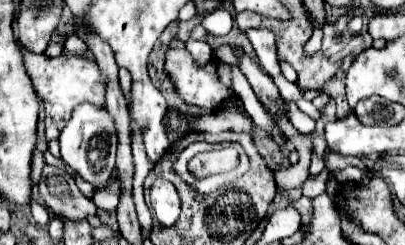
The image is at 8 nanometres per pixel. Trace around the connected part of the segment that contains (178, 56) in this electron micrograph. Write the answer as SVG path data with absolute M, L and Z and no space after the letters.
M167 50L167 60L165 60L165 68L171 74L171 78L175 80L175 86L179 90L179 96L187 102L187 104L195 104L203 110L219 110L225 100L235 98L237 94L233 92L233 84L231 84L231 72L227 68L227 64L219 62L219 60L211 60L205 68L197 68L193 56L187 50Z

